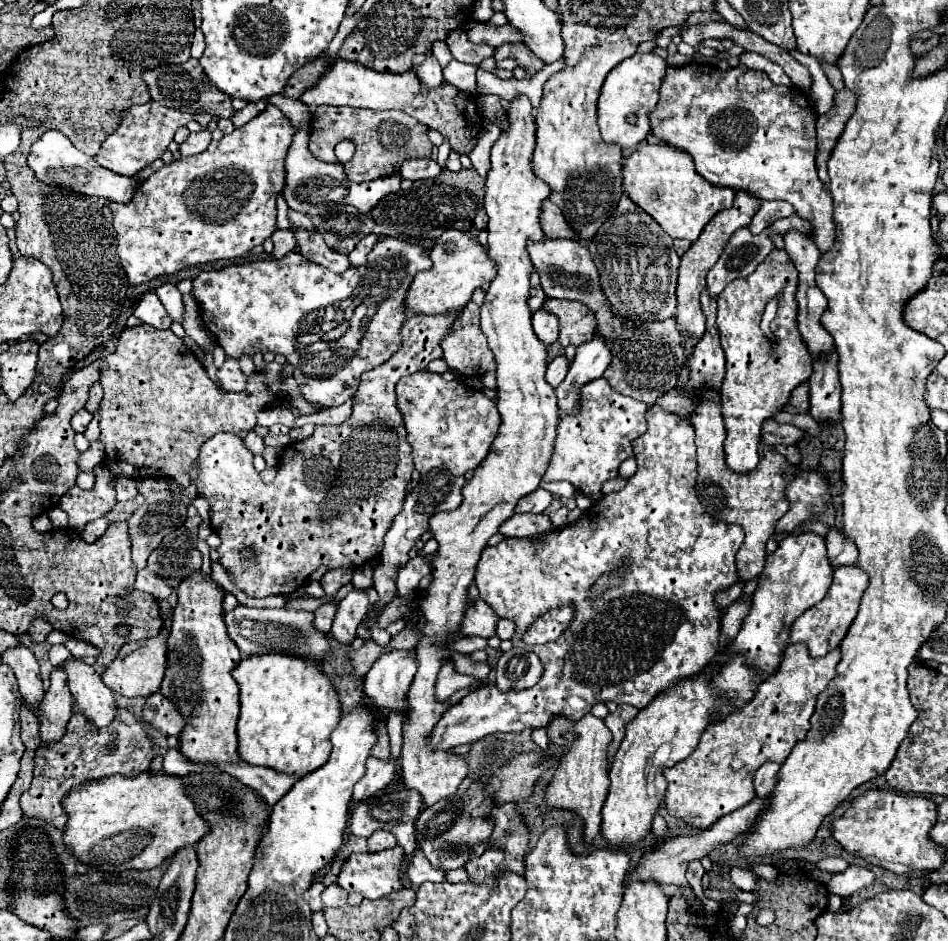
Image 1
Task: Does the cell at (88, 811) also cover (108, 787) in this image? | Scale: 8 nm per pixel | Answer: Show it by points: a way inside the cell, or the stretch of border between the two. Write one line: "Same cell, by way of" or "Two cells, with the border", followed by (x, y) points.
Same cell, by way of (94, 808)

